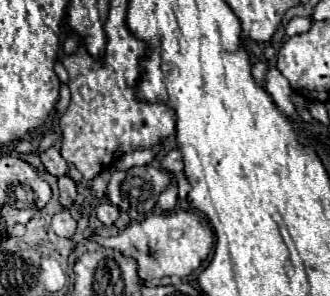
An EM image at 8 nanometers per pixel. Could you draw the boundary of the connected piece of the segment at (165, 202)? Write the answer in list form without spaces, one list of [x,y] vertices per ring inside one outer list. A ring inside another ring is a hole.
[[[171,184],[171,186],[169,186],[169,188],[159,196],[157,206],[159,206],[159,210],[169,212],[169,210],[175,208],[175,204],[177,204],[177,190],[175,190],[175,186]]]

